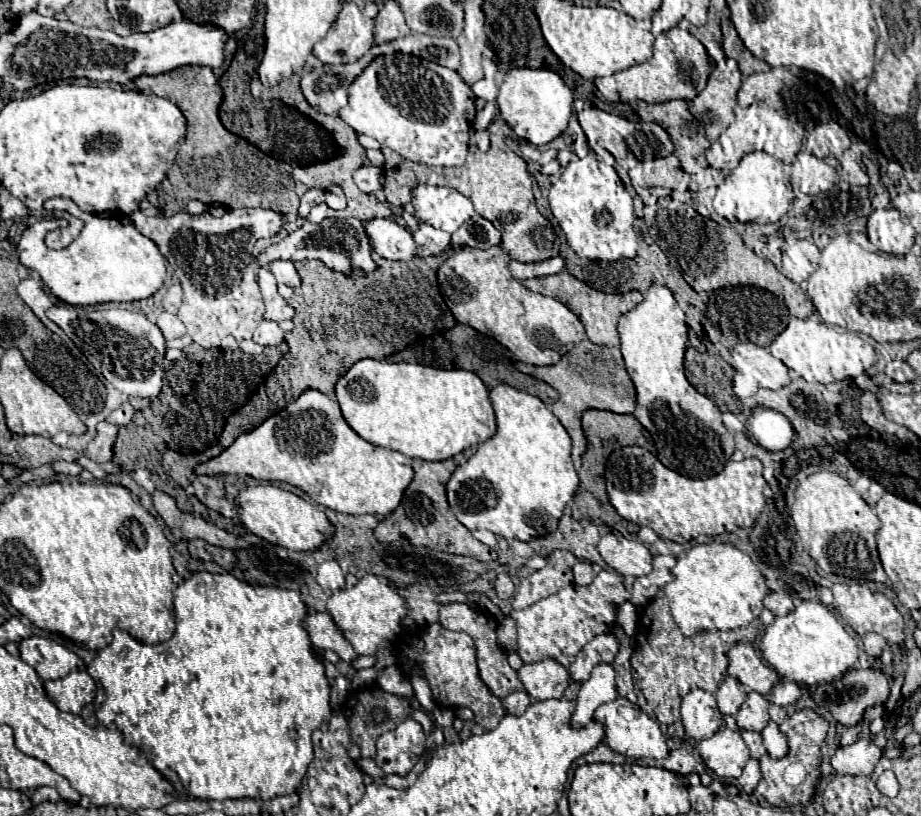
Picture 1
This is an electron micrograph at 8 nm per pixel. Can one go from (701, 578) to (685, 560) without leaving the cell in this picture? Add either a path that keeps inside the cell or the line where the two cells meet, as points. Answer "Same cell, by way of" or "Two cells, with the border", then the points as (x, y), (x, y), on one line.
Same cell, by way of (693, 577)

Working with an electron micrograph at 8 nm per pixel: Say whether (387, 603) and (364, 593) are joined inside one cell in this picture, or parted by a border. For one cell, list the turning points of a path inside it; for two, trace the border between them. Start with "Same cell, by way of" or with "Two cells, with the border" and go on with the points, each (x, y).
Same cell, by way of (381, 588)

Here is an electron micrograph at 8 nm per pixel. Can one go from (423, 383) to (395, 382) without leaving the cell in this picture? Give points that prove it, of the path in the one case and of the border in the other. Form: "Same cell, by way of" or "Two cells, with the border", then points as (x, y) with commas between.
Same cell, by way of (409, 382)

